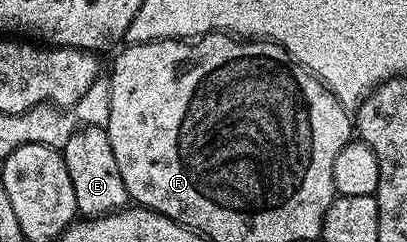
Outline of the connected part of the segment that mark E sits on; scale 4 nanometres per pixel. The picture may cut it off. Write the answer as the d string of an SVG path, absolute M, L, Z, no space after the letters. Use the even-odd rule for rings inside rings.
M80 127L63 140L62 154L74 185L76 209L81 216L109 215L111 211L129 206L126 185L122 185L122 173L118 173L118 161L114 161L114 149L110 149L110 137L105 128Z

